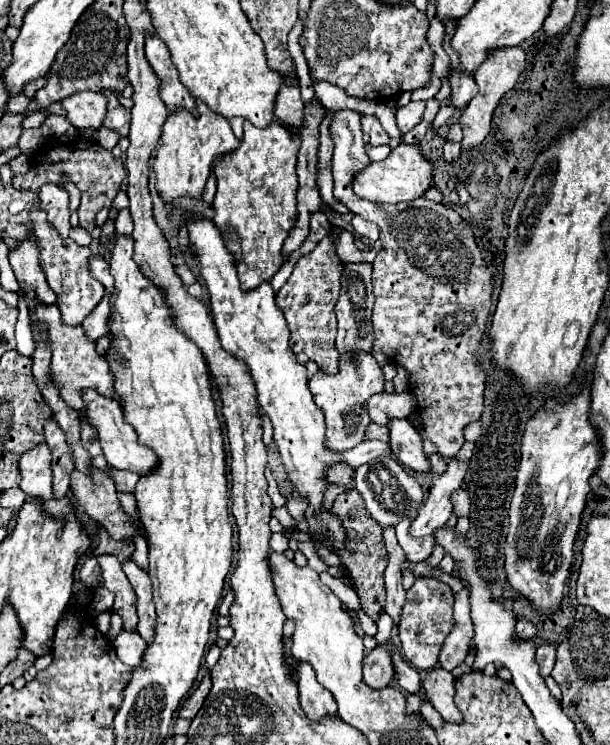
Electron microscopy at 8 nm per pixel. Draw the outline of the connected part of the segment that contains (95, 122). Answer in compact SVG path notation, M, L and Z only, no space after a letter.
M100 92L74 94L72 98L66 98L62 102L62 106L68 112L70 124L78 130L84 130L84 128L100 130L106 116L106 104L108 104L108 98Z

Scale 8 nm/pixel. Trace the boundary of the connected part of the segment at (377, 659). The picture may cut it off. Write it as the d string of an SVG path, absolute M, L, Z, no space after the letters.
M376 646L364 658L364 682L372 688L386 688L394 680L392 654L386 646Z

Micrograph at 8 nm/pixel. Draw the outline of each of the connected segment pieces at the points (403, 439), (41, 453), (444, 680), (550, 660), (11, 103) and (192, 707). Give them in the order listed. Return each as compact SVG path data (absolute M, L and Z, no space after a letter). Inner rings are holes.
M390 420L390 446L396 460L414 470L414 472L430 472L428 456L422 448L422 436L408 420Z
M46 444L28 450L20 458L20 474L22 474L20 488L28 496L36 496L36 498L42 498L42 500L52 498L52 468L50 468L50 462L52 462L52 454L50 454Z
M434 668L430 672L426 672L426 678L422 680L422 688L426 692L426 696L430 698L432 706L436 708L436 712L452 724L462 724L462 712L456 708L454 704L454 696L456 696L456 688L454 688L454 676L448 670L442 668Z
M542 644L538 646L536 650L536 662L540 666L540 674L542 676L548 676L554 668L554 662L556 662L556 646L554 644Z
M16 94L14 98L10 98L8 100L8 104L6 104L6 110L8 112L12 112L12 114L20 114L20 112L24 112L26 108L28 108L28 104L30 104L30 98L26 98L24 94Z
M206 674L206 676L202 678L200 686L198 686L198 688L190 694L190 698L182 704L182 708L180 708L180 718L192 720L192 718L194 718L194 714L200 710L202 702L206 700L206 696L208 696L208 692L210 692L210 688L212 688L212 680L210 680L210 676Z

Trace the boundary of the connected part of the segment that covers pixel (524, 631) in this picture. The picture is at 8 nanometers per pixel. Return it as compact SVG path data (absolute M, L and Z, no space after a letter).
M520 616L520 618L518 618L518 624L516 624L516 632L518 632L520 638L534 638L536 626L534 626L530 620L526 620L524 616Z

